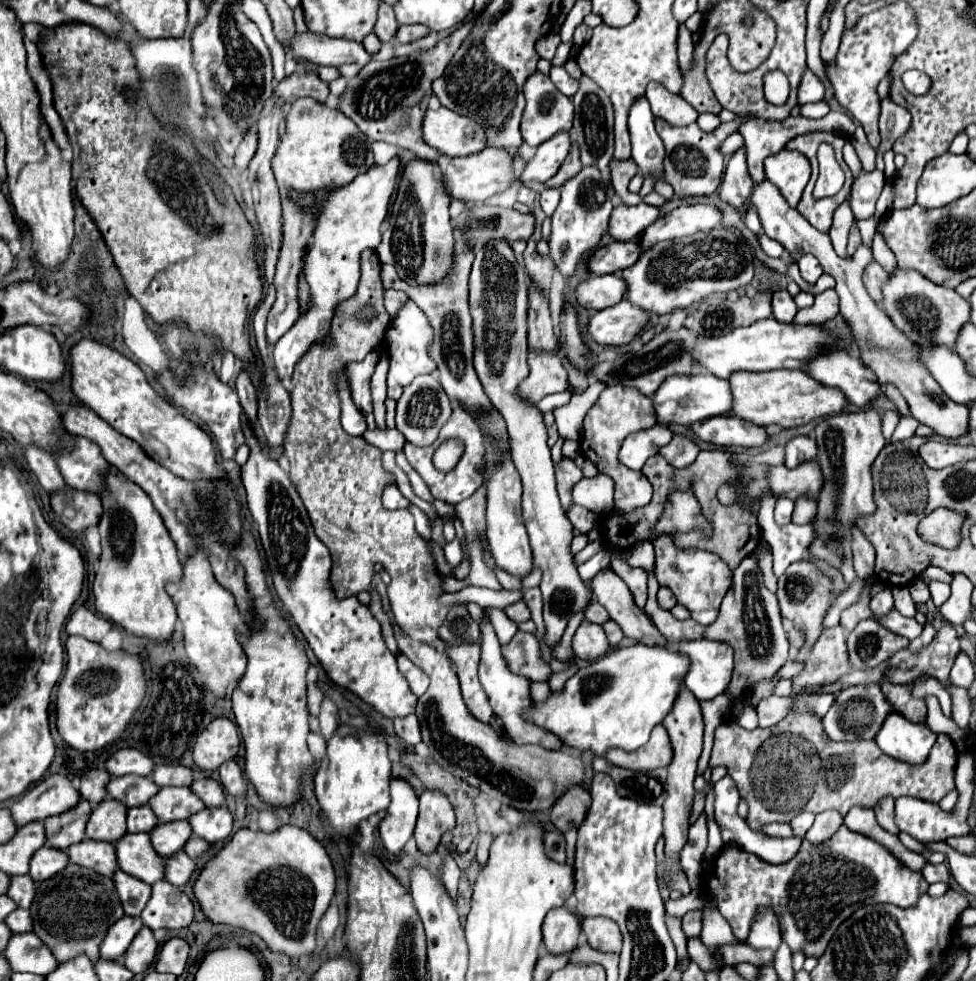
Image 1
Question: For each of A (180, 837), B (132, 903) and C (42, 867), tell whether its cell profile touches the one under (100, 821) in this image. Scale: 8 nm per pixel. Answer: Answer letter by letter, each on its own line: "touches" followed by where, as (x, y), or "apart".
A: apart
B: apart
C: apart

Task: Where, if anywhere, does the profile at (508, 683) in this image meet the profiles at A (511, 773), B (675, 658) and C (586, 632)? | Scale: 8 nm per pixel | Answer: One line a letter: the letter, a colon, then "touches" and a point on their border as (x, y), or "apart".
A: touches (531, 743)
B: touches (541, 726)
C: apart

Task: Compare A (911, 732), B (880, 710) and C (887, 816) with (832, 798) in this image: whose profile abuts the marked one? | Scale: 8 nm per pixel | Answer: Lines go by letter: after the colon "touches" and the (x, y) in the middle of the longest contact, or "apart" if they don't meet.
A: touches (903, 760)
B: touches (840, 740)
C: touches (882, 798)

